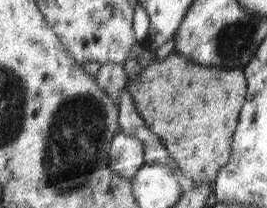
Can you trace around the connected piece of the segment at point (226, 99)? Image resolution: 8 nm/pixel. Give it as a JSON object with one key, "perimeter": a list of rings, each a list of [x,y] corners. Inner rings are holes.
{"perimeter":[[[171,52],[163,60],[155,60],[150,63],[139,75],[131,77],[128,83],[127,89],[132,93],[133,100],[135,101],[135,107],[138,113],[145,119],[147,128],[151,129],[151,132],[159,135],[163,139],[163,144],[167,146],[170,156],[175,159],[177,166],[181,169],[181,173],[187,178],[191,178],[197,184],[209,184],[214,183],[219,176],[219,173],[230,163],[233,153],[233,143],[235,131],[238,130],[239,113],[242,113],[243,105],[247,101],[248,81],[246,78],[246,72],[244,68],[227,69],[221,67],[213,67],[212,65],[197,65],[185,59],[180,53]]]}

